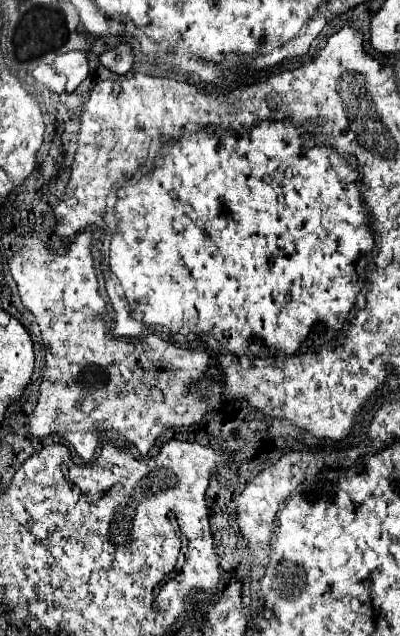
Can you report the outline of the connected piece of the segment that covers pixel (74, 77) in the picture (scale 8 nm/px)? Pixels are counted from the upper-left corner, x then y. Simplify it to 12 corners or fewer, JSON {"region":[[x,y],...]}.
{"region":[[85,52],[61,54],[53,66],[73,92],[89,76]]}

